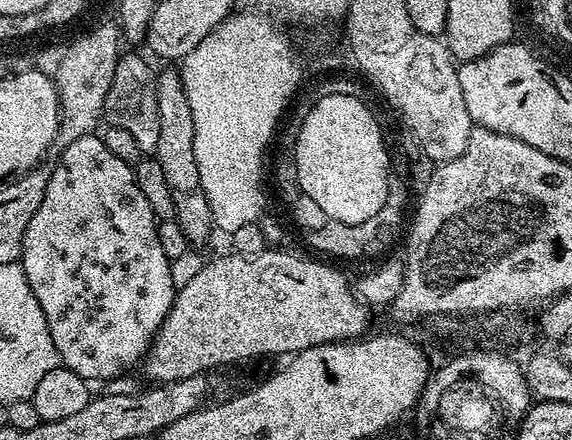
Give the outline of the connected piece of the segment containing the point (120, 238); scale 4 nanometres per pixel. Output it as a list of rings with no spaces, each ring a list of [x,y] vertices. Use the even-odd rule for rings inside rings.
[[[94,133],[87,134],[81,140],[73,140],[73,144],[62,150],[58,157],[59,163],[51,166],[49,184],[45,188],[41,208],[33,212],[33,220],[29,220],[29,228],[25,228],[21,265],[29,280],[29,288],[33,288],[33,296],[37,296],[37,304],[41,304],[41,312],[49,324],[49,336],[53,340],[53,348],[59,354],[60,363],[77,372],[77,376],[86,378],[88,383],[96,384],[102,378],[115,378],[122,370],[127,370],[130,366],[138,367],[142,363],[152,338],[161,328],[169,308],[175,303],[177,288],[171,275],[171,259],[165,256],[165,251],[161,248],[155,213],[149,208],[149,200],[145,200],[141,188],[137,188],[132,166],[113,156],[113,152],[105,148],[102,137]]]

